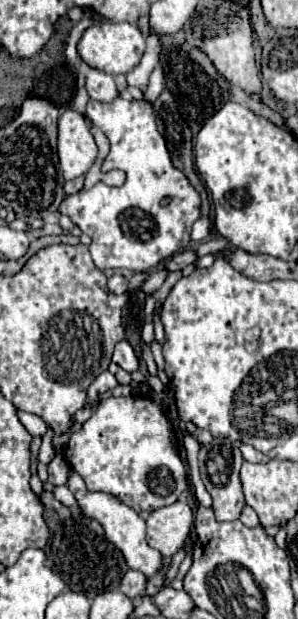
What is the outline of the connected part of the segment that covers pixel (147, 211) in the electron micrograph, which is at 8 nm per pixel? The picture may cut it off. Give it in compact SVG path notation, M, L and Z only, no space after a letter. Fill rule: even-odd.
M118 95L114 101L110 101L110 103L102 103L102 101L90 99L88 105L86 105L84 117L86 117L92 125L96 125L96 127L108 137L108 141L110 141L110 153L108 153L106 159L102 161L102 173L112 171L112 169L122 169L122 171L126 173L126 181L124 181L122 187L108 187L106 183L98 181L92 189L88 189L88 191L78 191L76 195L66 197L64 203L60 205L60 213L62 213L62 215L68 215L68 217L72 219L72 223L78 225L78 227L82 229L82 233L86 233L86 235L92 239L92 243L90 243L90 255L92 255L94 265L96 265L100 271L106 271L106 269L130 269L130 271L148 273L150 269L158 267L164 259L168 259L168 257L172 257L172 255L176 255L176 253L180 253L180 251L184 251L184 249L188 247L188 243L190 243L190 229L192 229L194 221L200 217L200 195L194 191L194 187L190 185L190 181L186 179L186 175L184 175L182 171L174 169L174 165L172 165L172 161L170 161L170 153L168 153L168 149L166 149L166 141L164 141L164 137L158 133L158 127L156 127L156 113L154 113L154 109L152 109L152 105L150 105L148 101L144 101L144 99L142 99L142 101L126 101L126 99L122 99L120 95Z

